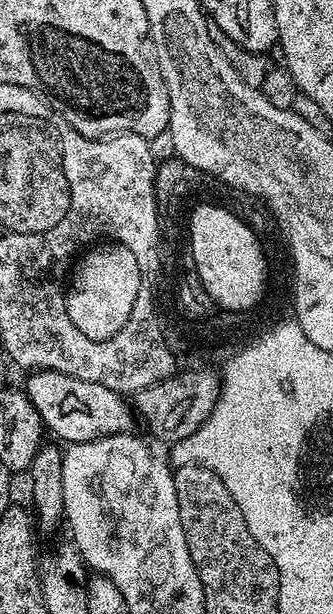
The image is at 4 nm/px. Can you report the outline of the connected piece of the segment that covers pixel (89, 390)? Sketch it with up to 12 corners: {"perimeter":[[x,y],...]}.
{"perimeter":[[33,370],[23,391],[66,445],[134,431],[115,390]]}

